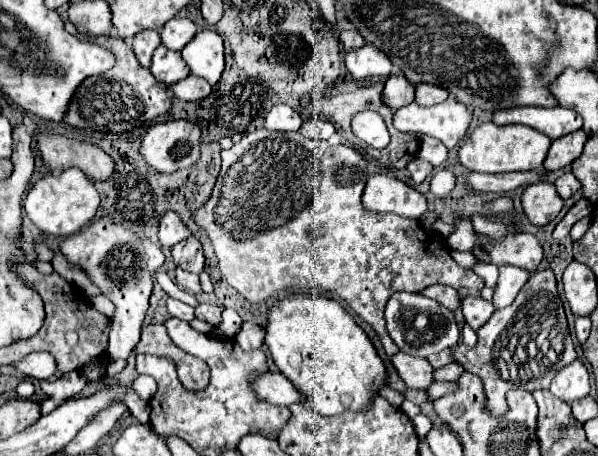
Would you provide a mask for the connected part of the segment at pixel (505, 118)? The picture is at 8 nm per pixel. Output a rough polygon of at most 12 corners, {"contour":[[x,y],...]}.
{"contour":[[562,107],[502,109],[496,125],[522,123],[550,139],[582,129],[582,117]]}

